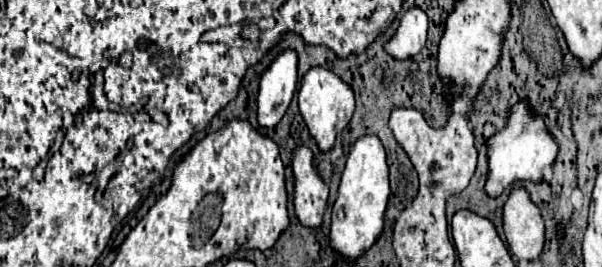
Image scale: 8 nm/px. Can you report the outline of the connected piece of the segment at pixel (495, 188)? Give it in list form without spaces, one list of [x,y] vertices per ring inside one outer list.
[[[519,101],[517,105],[513,105],[511,117],[507,127],[493,135],[489,141],[489,179],[485,185],[487,195],[497,197],[501,195],[501,191],[515,183],[515,181],[543,181],[541,177],[541,169],[551,165],[555,155],[557,155],[557,143],[553,141],[553,137],[549,135],[545,123],[541,121],[541,117],[527,117],[527,103]]]

